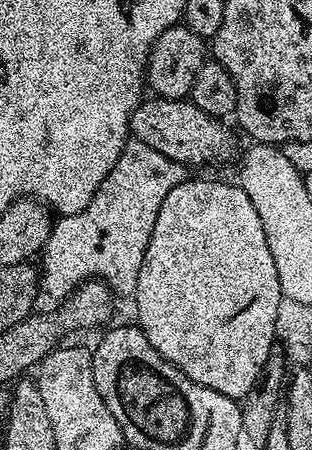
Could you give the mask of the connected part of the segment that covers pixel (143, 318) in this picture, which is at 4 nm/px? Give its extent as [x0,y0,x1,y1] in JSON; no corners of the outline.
[132,181,282,399]

